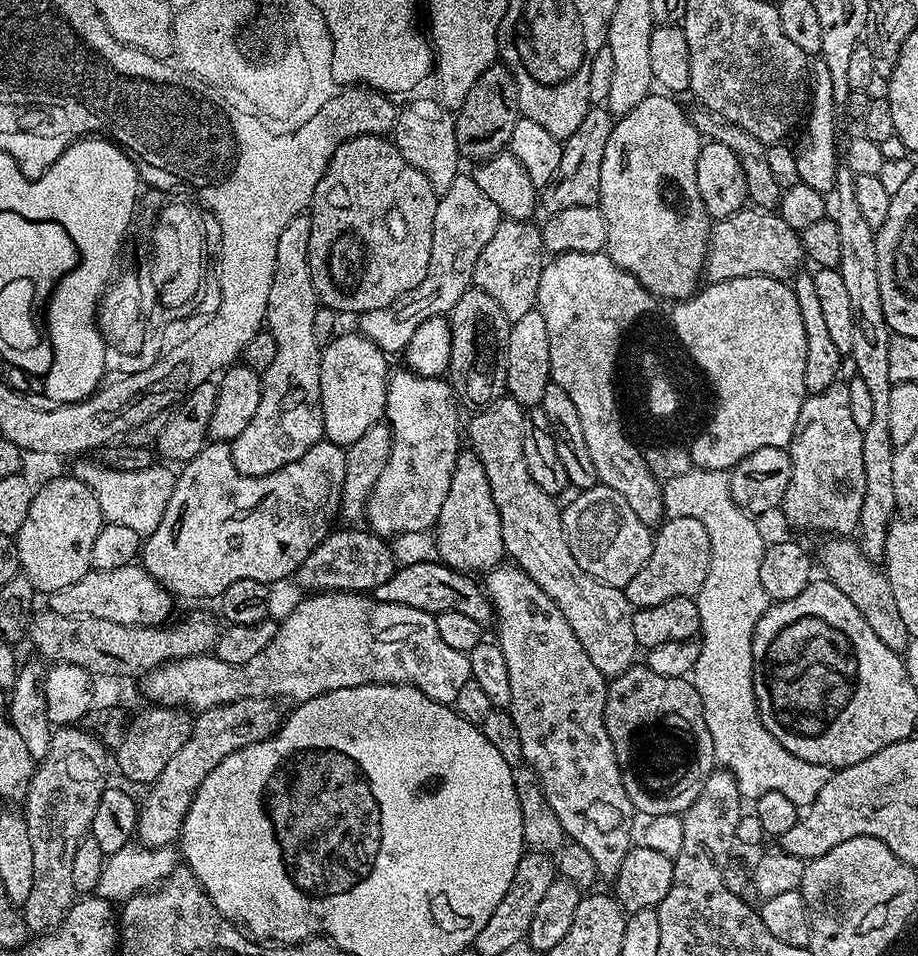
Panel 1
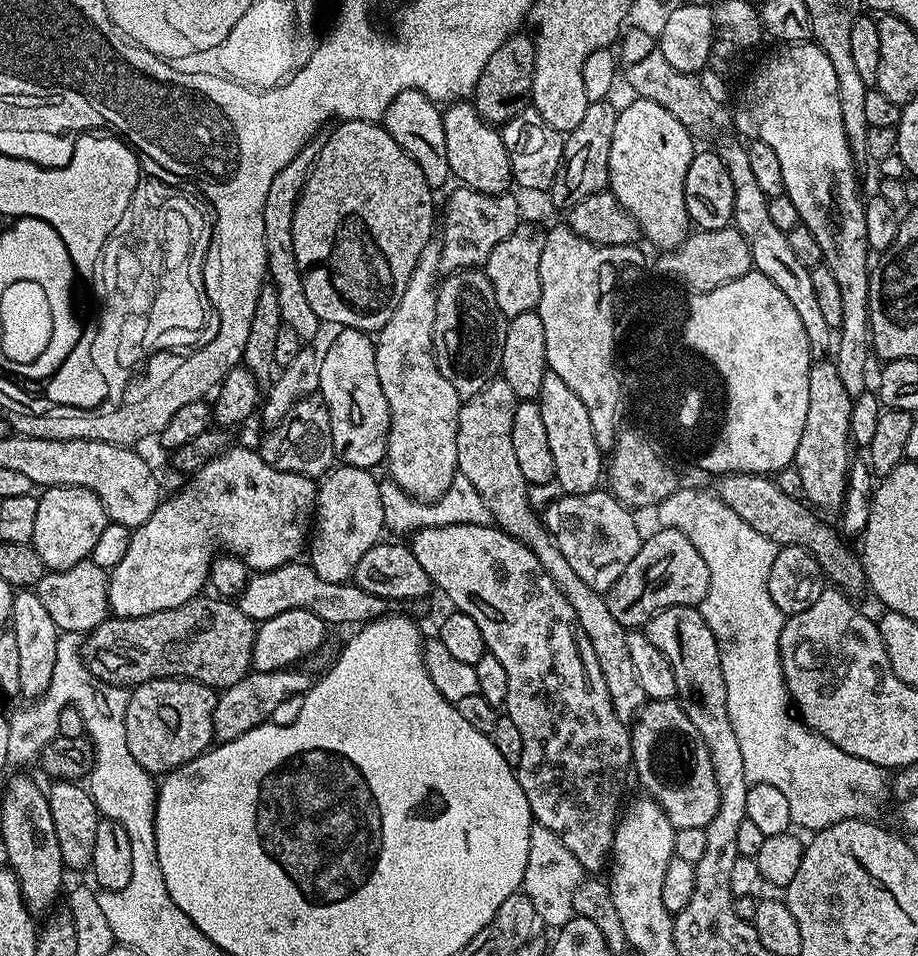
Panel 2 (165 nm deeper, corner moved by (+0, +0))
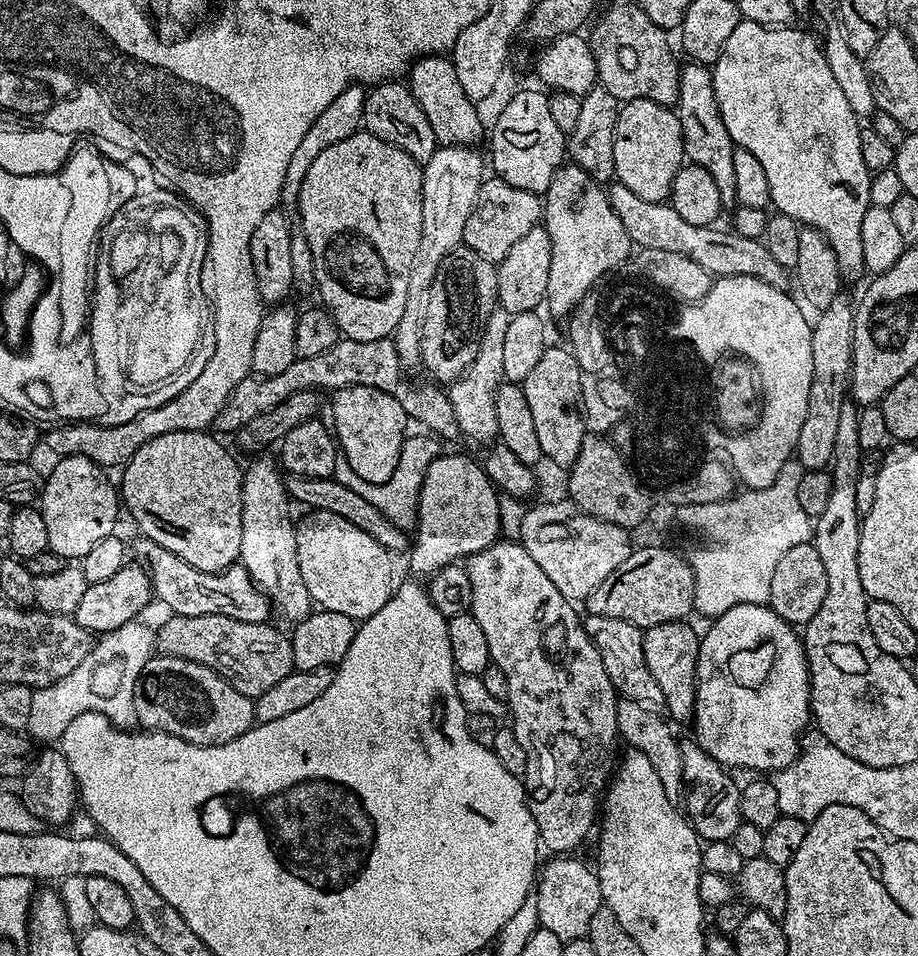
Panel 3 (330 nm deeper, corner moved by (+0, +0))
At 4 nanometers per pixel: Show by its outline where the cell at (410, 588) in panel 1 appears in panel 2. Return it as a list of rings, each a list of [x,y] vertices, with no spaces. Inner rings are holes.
[[[300,563],[283,564],[269,572],[249,575],[248,585],[238,597],[242,614],[259,622],[274,618],[274,614],[282,614],[282,610],[310,610],[310,614],[318,614],[318,618],[322,618],[329,626],[363,626],[372,620],[380,619],[389,611],[389,601],[382,599],[378,594],[362,590],[355,582],[326,582],[326,578],[318,578],[311,563]]]

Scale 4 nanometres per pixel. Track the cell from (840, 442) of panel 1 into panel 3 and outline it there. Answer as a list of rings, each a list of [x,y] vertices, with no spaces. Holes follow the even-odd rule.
[[[841,294],[819,313],[812,324],[810,354],[814,358],[814,374],[810,382],[810,398],[806,422],[802,422],[802,431],[798,433],[795,459],[806,470],[827,469],[834,454],[834,438],[838,435],[838,414],[842,402],[850,392],[852,375],[852,351],[854,350],[854,318],[856,310],[853,301]]]

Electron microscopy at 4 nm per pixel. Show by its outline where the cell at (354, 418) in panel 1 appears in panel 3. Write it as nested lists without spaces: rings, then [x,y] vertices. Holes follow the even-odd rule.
[[[350,386],[338,388],[331,393],[334,439],[342,453],[343,463],[371,484],[385,484],[398,466],[402,446],[409,435],[410,421],[402,402],[382,390],[370,386]]]

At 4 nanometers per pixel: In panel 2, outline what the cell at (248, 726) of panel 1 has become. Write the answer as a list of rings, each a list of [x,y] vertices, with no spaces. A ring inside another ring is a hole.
[[[296,666],[273,672],[252,670],[247,676],[234,682],[234,686],[223,689],[216,698],[214,726],[212,727],[213,737],[220,742],[242,738],[242,734],[254,730],[258,725],[269,723],[275,717],[272,715],[287,700],[294,699],[293,701],[295,701],[297,698],[303,697],[305,692],[312,689],[314,680],[313,677],[308,677],[306,673],[299,672],[300,670]]]

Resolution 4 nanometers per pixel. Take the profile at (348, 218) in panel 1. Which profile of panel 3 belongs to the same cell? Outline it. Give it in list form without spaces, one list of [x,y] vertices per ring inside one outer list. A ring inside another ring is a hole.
[[[363,130],[350,138],[342,138],[342,142],[334,142],[314,158],[310,170],[306,170],[306,178],[302,178],[302,186],[298,194],[298,223],[306,234],[306,242],[310,246],[310,263],[312,263],[312,276],[316,279],[316,288],[320,291],[319,303],[327,308],[334,322],[340,327],[341,333],[347,339],[358,342],[374,342],[375,340],[389,339],[395,333],[398,322],[402,322],[402,314],[406,310],[406,298],[410,286],[410,266],[414,263],[414,253],[418,250],[418,242],[422,242],[422,182],[424,169],[421,161],[415,160],[398,146],[378,138],[374,134]]]

